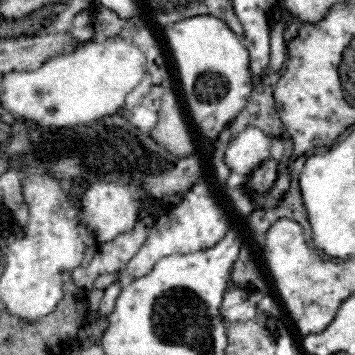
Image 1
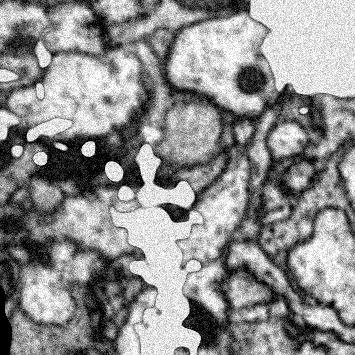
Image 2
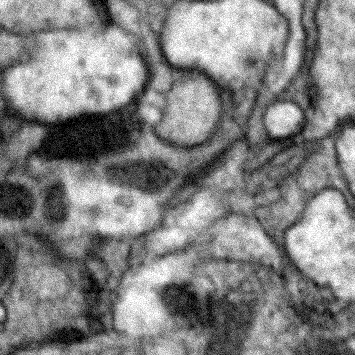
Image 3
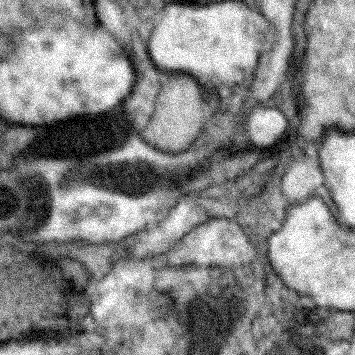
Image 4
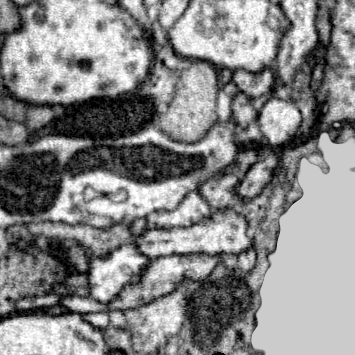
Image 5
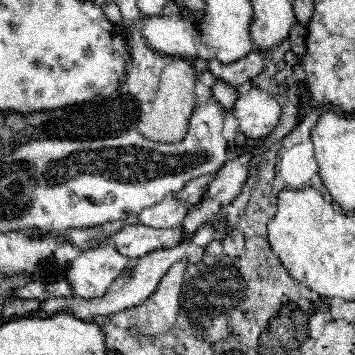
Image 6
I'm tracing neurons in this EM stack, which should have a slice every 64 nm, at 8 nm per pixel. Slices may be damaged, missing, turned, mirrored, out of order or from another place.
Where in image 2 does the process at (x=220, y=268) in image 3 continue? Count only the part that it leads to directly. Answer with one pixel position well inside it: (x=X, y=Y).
(x=242, y=291)

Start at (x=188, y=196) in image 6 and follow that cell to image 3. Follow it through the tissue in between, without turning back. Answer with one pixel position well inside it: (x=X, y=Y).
(x=259, y=190)

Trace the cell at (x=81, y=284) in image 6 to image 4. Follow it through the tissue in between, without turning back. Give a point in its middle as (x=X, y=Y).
(x=126, y=300)

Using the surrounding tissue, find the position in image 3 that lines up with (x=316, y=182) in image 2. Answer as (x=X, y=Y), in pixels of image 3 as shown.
(x=314, y=162)

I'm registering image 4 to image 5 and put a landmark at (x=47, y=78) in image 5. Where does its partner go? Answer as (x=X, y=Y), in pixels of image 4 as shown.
(x=29, y=99)

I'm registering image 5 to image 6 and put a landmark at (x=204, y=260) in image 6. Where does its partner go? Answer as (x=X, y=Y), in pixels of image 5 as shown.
(x=215, y=263)

